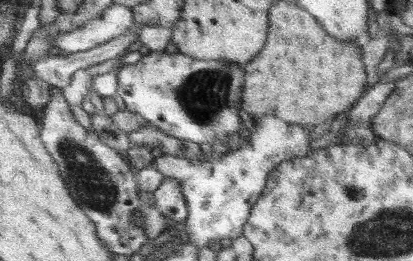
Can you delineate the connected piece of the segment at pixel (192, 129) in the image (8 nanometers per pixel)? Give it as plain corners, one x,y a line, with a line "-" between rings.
151,51
142,56
135,64
123,65
117,71
117,92
123,98
127,110
143,116
149,125
165,134
199,144
225,142
231,134
237,134
241,128
239,117
243,78
246,77
244,66
231,61
196,60
183,54
166,54
164,51

